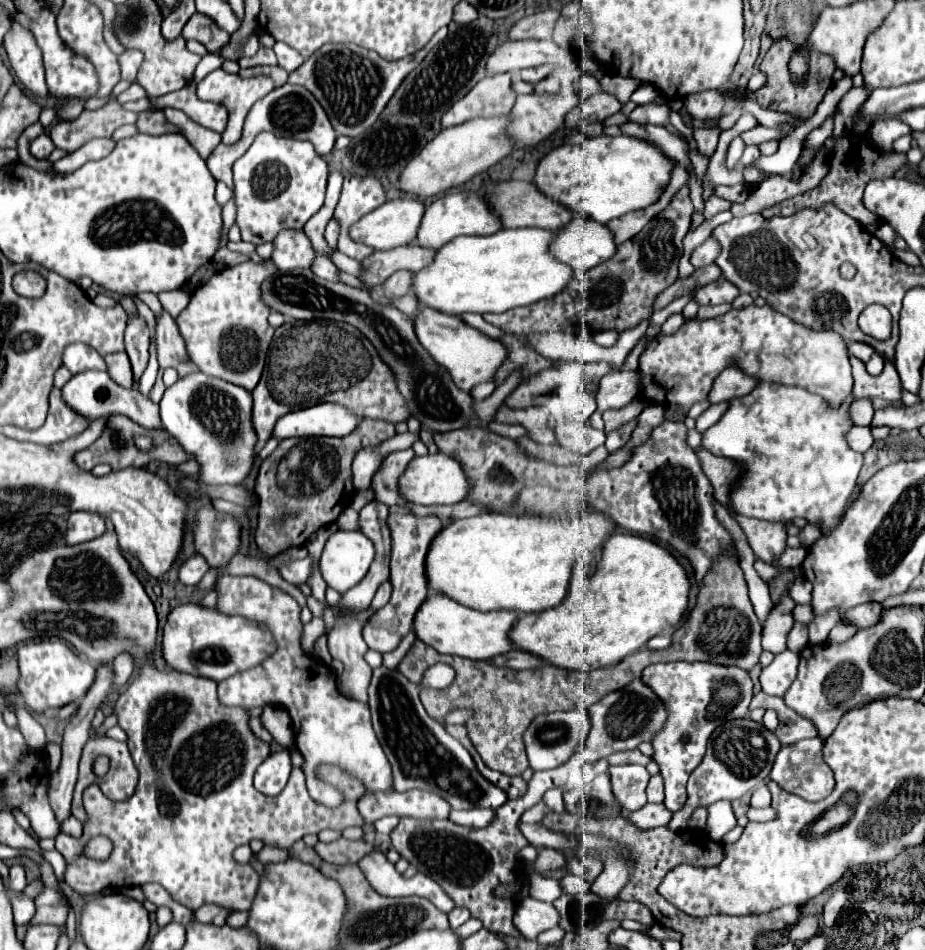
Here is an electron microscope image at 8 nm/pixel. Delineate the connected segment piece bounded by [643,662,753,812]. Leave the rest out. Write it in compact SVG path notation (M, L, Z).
M713 662L651 664L643 670L643 682L655 688L655 694L659 694L659 698L667 704L667 710L671 712L665 728L653 740L653 760L659 764L661 776L665 780L663 804L669 812L677 812L687 800L687 778L701 764L711 732L731 718L747 716L753 696L753 682L747 670Z

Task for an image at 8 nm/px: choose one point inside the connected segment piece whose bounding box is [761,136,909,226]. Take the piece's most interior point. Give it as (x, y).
(849, 172)

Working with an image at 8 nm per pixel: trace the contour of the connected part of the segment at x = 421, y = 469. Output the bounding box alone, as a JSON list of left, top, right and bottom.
[399,454,469,506]

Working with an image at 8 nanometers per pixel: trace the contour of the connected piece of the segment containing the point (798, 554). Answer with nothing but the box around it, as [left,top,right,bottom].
[777,546,807,568]

